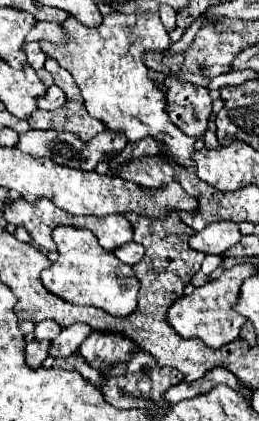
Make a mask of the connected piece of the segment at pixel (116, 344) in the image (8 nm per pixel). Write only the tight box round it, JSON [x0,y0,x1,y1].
[78,333,136,371]

